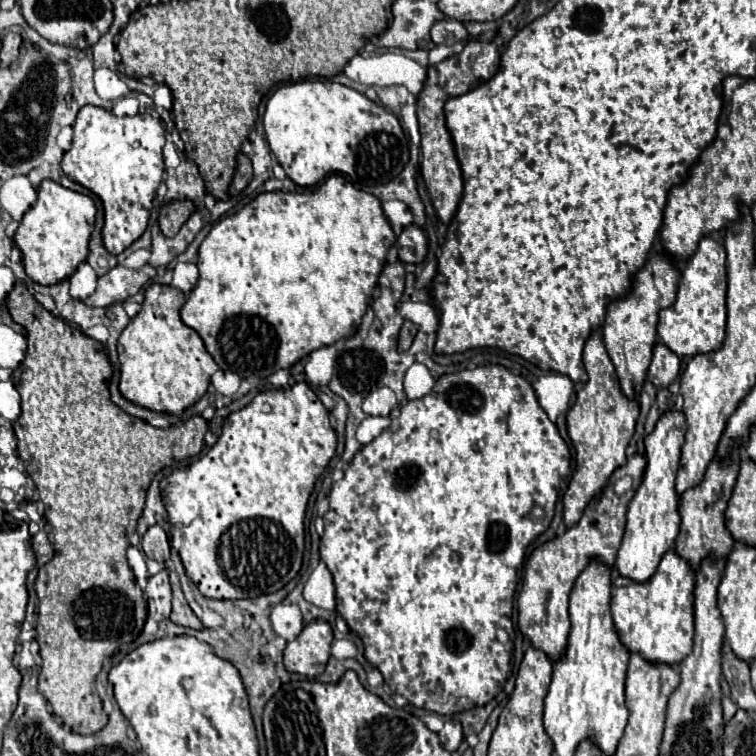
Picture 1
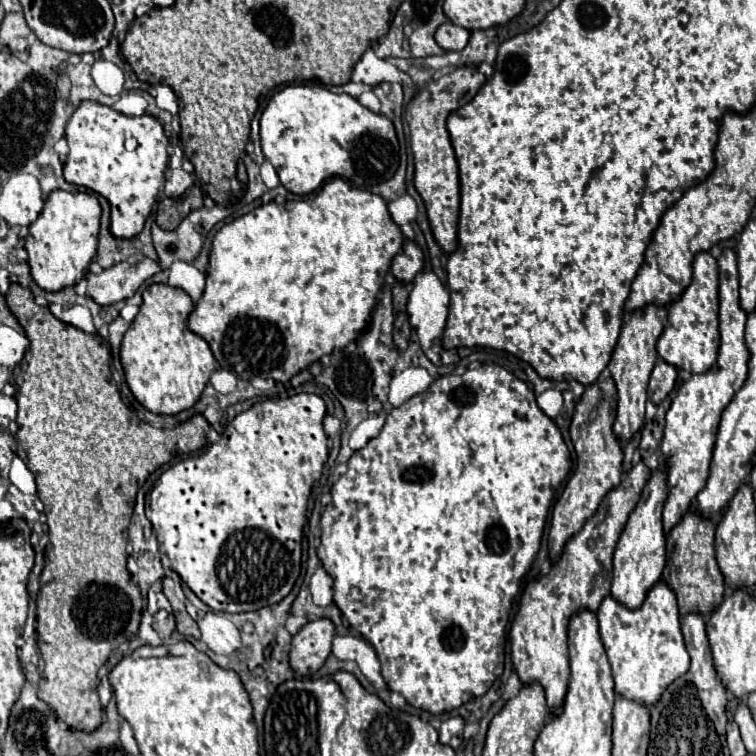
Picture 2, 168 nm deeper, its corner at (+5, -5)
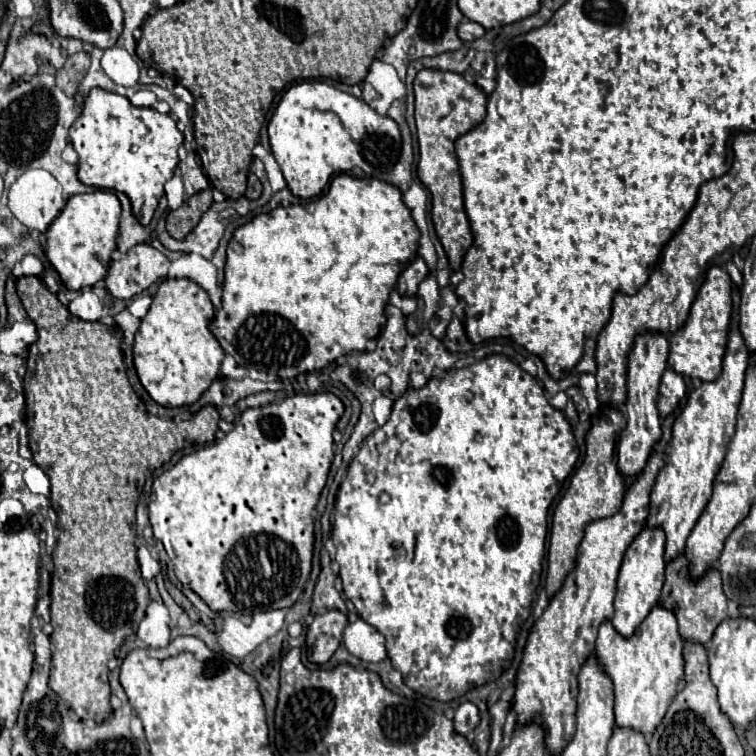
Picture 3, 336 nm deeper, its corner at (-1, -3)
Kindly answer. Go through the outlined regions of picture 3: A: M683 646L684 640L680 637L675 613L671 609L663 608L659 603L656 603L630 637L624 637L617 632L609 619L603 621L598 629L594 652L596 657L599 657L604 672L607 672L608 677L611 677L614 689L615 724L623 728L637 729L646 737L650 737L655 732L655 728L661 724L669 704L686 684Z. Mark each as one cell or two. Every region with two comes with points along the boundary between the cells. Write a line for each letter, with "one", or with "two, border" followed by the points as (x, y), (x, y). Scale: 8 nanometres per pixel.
A: one

